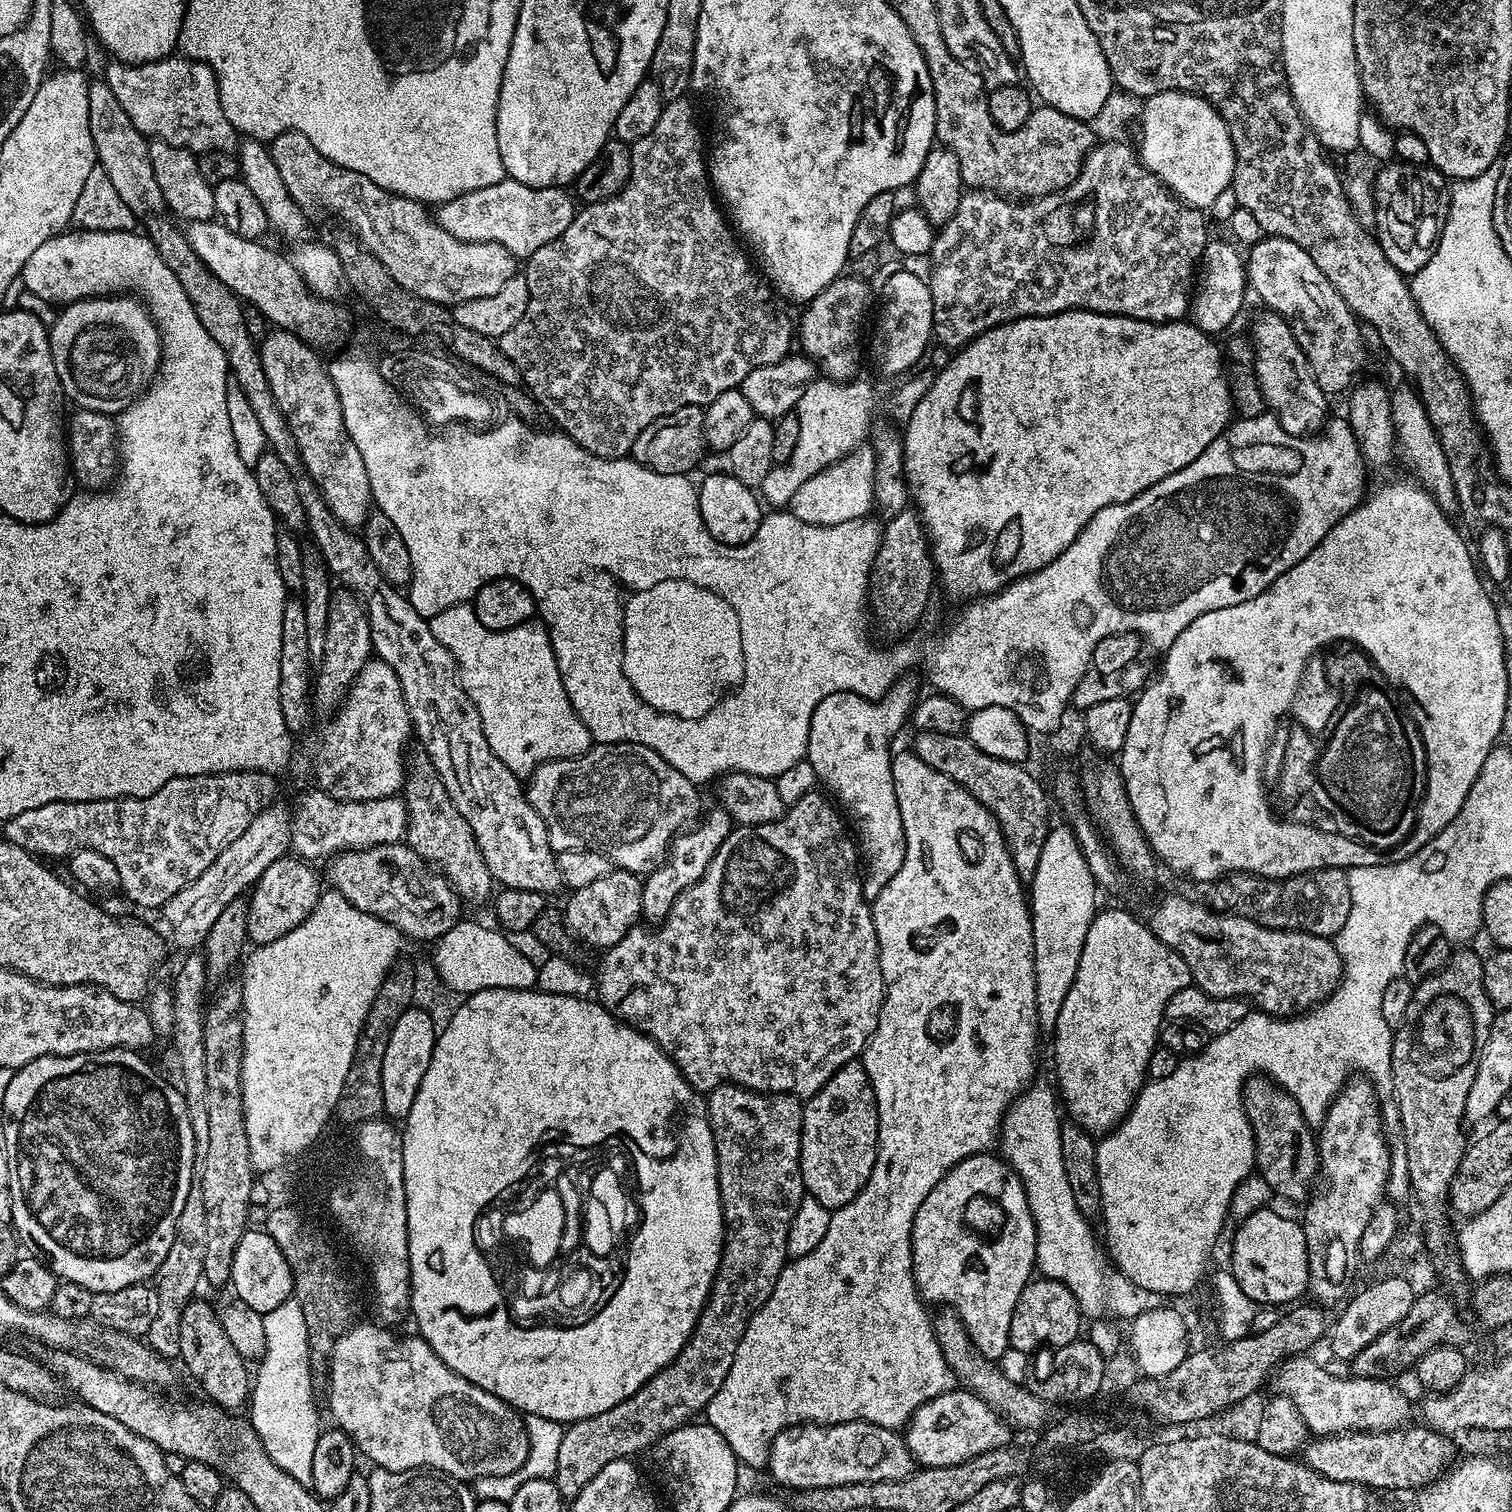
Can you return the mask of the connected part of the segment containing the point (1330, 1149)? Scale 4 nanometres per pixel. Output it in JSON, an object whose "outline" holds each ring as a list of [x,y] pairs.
{"outline":[[[1367,1078],[1349,1079],[1344,1089],[1332,1099],[1324,1123],[1318,1128],[1319,1175],[1322,1177],[1322,1184],[1324,1180],[1324,1189],[1320,1193],[1317,1191],[1307,1201],[1308,1209],[1304,1212],[1302,1227],[1306,1234],[1308,1255],[1308,1292],[1313,1301],[1324,1306],[1336,1303],[1339,1305],[1349,1299],[1348,1275],[1352,1272],[1352,1263],[1357,1263],[1358,1260],[1359,1239],[1362,1238],[1362,1232],[1374,1214],[1375,1208],[1386,1196],[1388,1171],[1394,1156],[1391,1151],[1388,1152],[1388,1144],[1384,1141],[1386,1132],[1382,1127],[1381,1105],[1376,1105],[1376,1092],[1378,1092],[1377,1085]]]}

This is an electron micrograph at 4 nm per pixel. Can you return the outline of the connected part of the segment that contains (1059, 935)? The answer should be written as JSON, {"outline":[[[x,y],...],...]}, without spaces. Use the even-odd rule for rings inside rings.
{"outline":[[[1049,827],[1048,837],[1042,846],[1042,858],[1038,858],[1038,870],[1030,885],[1030,911],[1032,914],[1032,955],[1036,957],[1036,1023],[1048,1034],[1055,1033],[1062,1002],[1076,977],[1078,962],[1082,958],[1082,946],[1098,911],[1096,905],[1098,885],[1086,866],[1086,858],[1078,846],[1071,827]]]}

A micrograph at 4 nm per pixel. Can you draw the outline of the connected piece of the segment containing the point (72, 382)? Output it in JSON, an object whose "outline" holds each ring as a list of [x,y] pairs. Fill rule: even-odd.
{"outline":[[[128,294],[98,296],[95,300],[80,300],[77,304],[67,305],[50,325],[48,341],[63,395],[71,403],[73,400],[77,409],[89,408],[109,414],[119,414],[140,399],[157,375],[162,355],[160,332],[152,315],[139,299]]]}

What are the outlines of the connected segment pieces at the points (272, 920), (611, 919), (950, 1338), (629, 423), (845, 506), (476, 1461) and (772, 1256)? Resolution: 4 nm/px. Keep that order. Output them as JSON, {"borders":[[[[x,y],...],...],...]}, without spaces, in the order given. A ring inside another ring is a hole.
{"borders":[[[[295,857],[284,860],[284,864],[276,864],[268,868],[264,876],[264,884],[260,884],[256,900],[252,900],[252,937],[256,940],[276,941],[276,936],[290,934],[294,926],[298,926],[316,909],[322,900],[322,887],[319,876],[305,868],[305,863],[292,864]]],[[[613,870],[606,874],[606,878],[598,878],[598,882],[590,882],[590,886],[582,886],[571,893],[568,905],[562,908],[564,927],[579,943],[581,940],[584,944],[593,944],[599,950],[612,948],[622,942],[631,928],[637,927],[642,916],[640,907],[643,889],[641,877],[637,873]]],[[[947,1306],[939,1309],[940,1313],[932,1316],[932,1329],[936,1335],[938,1346],[946,1358],[946,1362],[956,1373],[956,1379],[967,1391],[973,1392],[978,1398],[982,1398],[995,1412],[999,1412],[1013,1429],[1037,1428],[1043,1429],[1049,1423],[1049,1401],[1036,1396],[1028,1389],[1010,1382],[1006,1374],[993,1361],[986,1359],[974,1346],[974,1342],[968,1337],[968,1331],[956,1309]]],[[[688,98],[667,101],[654,130],[650,130],[646,138],[638,138],[636,143],[631,145],[632,173],[628,185],[612,200],[584,204],[577,211],[570,226],[566,226],[566,230],[562,230],[562,234],[554,238],[554,242],[542,246],[542,250],[527,257],[528,269],[523,269],[522,272],[526,278],[526,286],[530,290],[526,314],[522,314],[516,325],[506,330],[506,334],[498,340],[506,358],[510,358],[510,362],[516,364],[523,387],[530,393],[533,401],[539,407],[541,404],[552,415],[552,420],[556,423],[553,425],[587,452],[593,452],[595,456],[627,457],[634,446],[634,438],[638,438],[638,434],[642,434],[642,430],[646,430],[650,422],[682,406],[711,404],[718,398],[718,394],[731,388],[739,388],[744,383],[746,374],[750,374],[750,370],[783,360],[789,355],[791,348],[788,347],[794,344],[793,321],[791,324],[787,314],[776,309],[776,304],[772,301],[773,289],[765,283],[757,269],[757,273],[752,269],[752,264],[748,261],[749,253],[747,251],[744,253],[740,249],[741,241],[734,235],[710,187],[706,167],[706,144],[704,148],[703,142],[700,141],[700,128],[695,124],[695,120],[696,112],[692,109]]],[[[863,443],[851,454],[820,471],[794,494],[788,505],[796,518],[808,525],[841,525],[842,522],[863,519],[875,505],[875,449]]],[[[359,1324],[337,1336],[330,1345],[326,1391],[335,1427],[352,1439],[363,1459],[365,1456],[373,1460],[375,1467],[395,1472],[435,1468],[465,1482],[519,1472],[528,1454],[527,1430],[521,1413],[494,1394],[474,1386],[474,1382],[454,1374],[423,1336],[395,1336],[387,1327]]],[[[720,1084],[714,1091],[707,1093],[706,1103],[708,1105],[710,1130],[714,1138],[714,1150],[718,1158],[718,1190],[720,1191],[722,1218],[724,1219],[724,1257],[720,1259],[720,1269],[716,1271],[716,1277],[712,1283],[708,1300],[704,1304],[702,1314],[696,1319],[694,1330],[690,1334],[686,1346],[679,1354],[661,1372],[654,1374],[654,1378],[647,1380],[630,1398],[618,1402],[618,1406],[610,1406],[610,1410],[606,1410],[602,1414],[594,1414],[585,1420],[573,1420],[564,1428],[564,1437],[558,1451],[554,1479],[565,1501],[572,1501],[580,1493],[582,1486],[586,1486],[586,1482],[590,1482],[590,1478],[594,1478],[594,1474],[598,1474],[598,1470],[602,1470],[602,1466],[606,1466],[615,1460],[636,1458],[639,1452],[647,1453],[652,1445],[660,1441],[663,1436],[670,1434],[676,1428],[682,1427],[685,1422],[691,1421],[695,1417],[692,1416],[695,1412],[703,1413],[707,1409],[708,1403],[714,1398],[714,1394],[718,1394],[718,1390],[722,1390],[722,1386],[726,1382],[726,1374],[730,1374],[730,1366],[734,1366],[734,1354],[738,1350],[738,1342],[742,1342],[742,1338],[746,1334],[746,1326],[750,1322],[750,1318],[763,1306],[766,1298],[770,1298],[770,1294],[774,1290],[774,1282],[778,1282],[778,1274],[782,1274],[784,1265],[789,1259],[789,1254],[786,1250],[786,1238],[790,1230],[790,1222],[796,1220],[798,1206],[805,1203],[806,1200],[804,1179],[800,1169],[800,1135],[802,1134],[802,1122],[804,1121],[804,1104],[797,1097],[786,1092],[752,1092],[749,1088],[739,1088],[736,1084]]]]}

